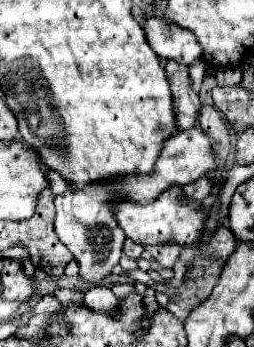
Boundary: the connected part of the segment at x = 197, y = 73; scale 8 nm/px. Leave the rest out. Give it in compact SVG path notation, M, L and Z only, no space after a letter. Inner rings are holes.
M199 62L189 67L190 78L193 82L193 90L199 94L203 78L206 75L206 63Z

